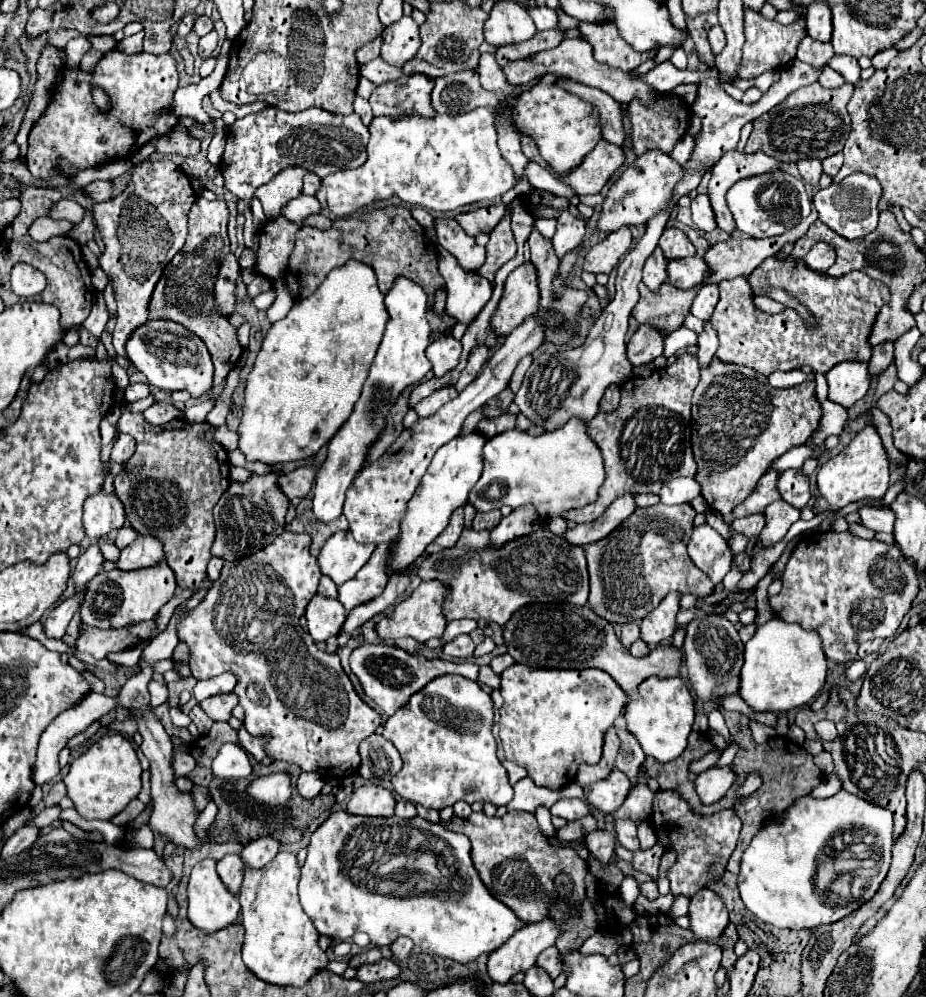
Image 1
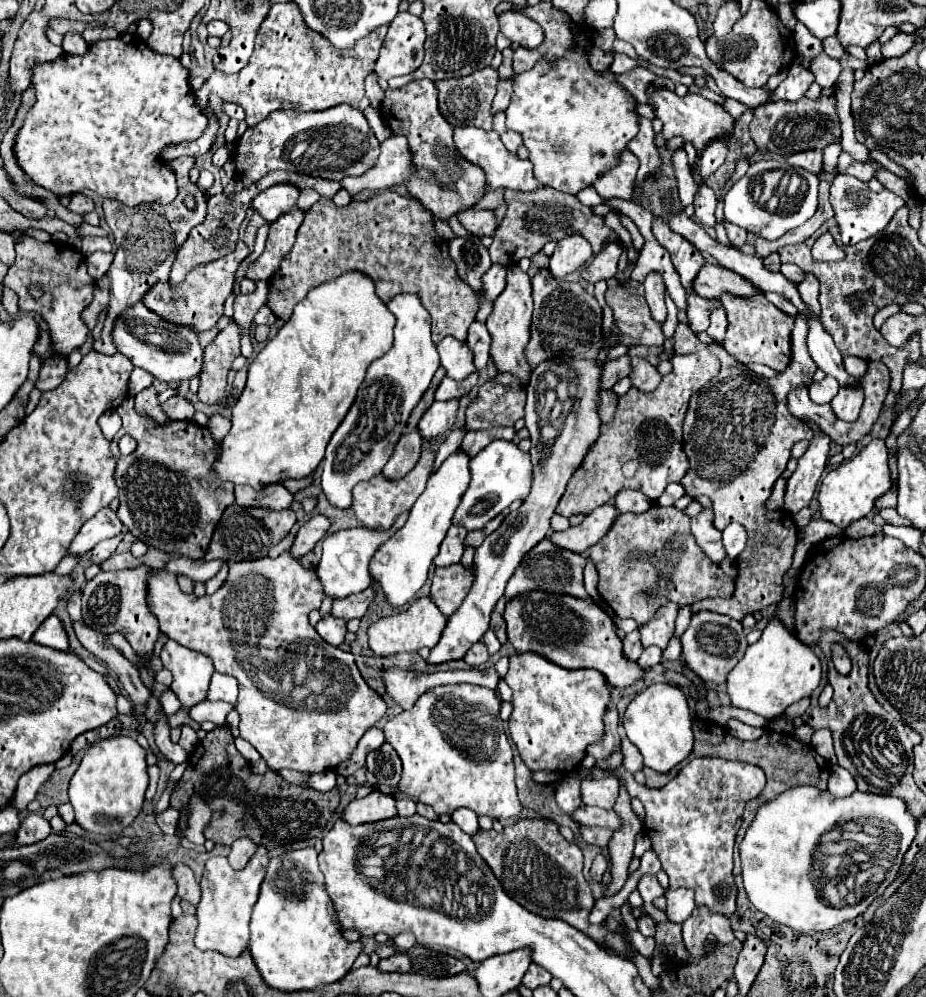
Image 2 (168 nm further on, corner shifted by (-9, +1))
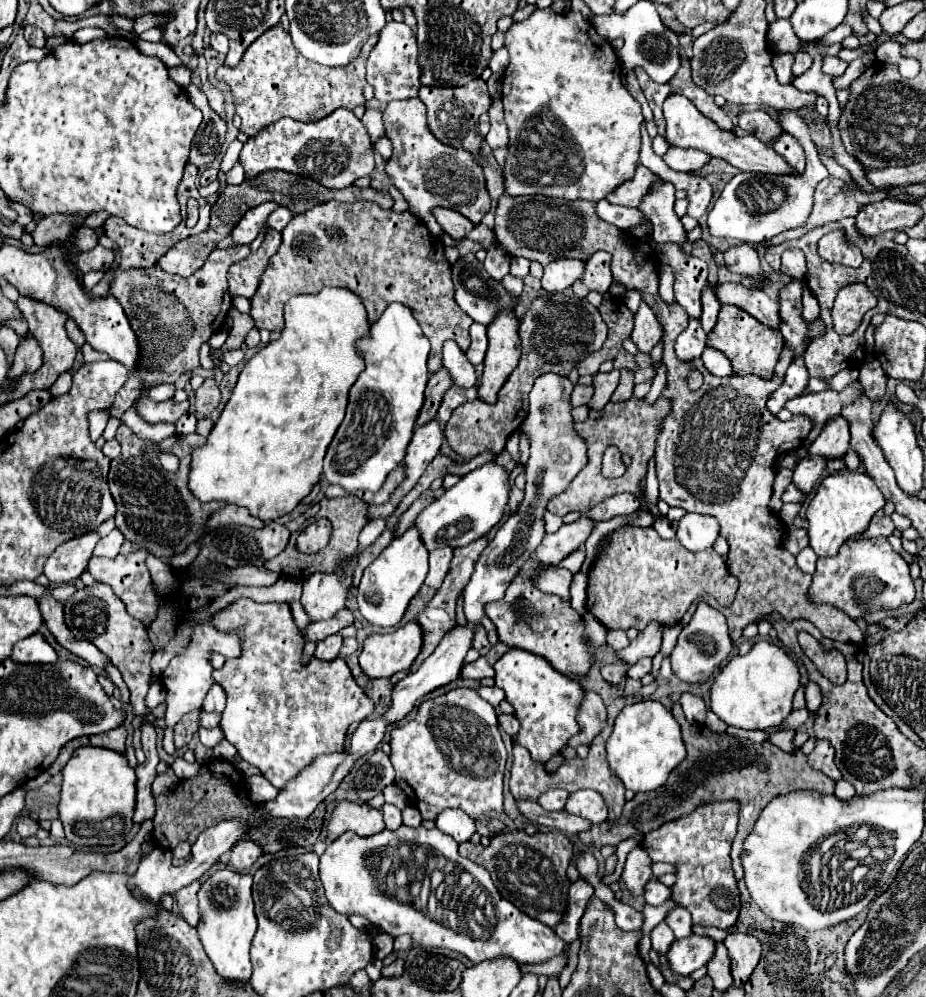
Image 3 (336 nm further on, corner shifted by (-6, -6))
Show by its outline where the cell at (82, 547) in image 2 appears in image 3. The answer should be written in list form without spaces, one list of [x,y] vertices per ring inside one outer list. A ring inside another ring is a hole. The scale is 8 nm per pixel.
[[[88,532],[84,536],[60,544],[60,548],[54,550],[54,554],[48,558],[44,566],[44,574],[48,576],[50,584],[62,586],[66,582],[76,580],[86,570],[98,540],[100,540],[98,532]]]

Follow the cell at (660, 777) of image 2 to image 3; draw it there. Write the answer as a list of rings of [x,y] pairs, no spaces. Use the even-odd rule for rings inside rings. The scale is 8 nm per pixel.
[[[678,702],[672,706],[672,714],[676,716],[676,720],[680,720],[684,744],[688,750],[688,756],[682,762],[682,766],[672,770],[664,786],[650,792],[638,792],[630,802],[626,802],[630,806],[624,808],[622,812],[624,816],[620,824],[594,824],[594,828],[588,834],[584,836],[582,832],[578,834],[580,842],[588,842],[590,846],[596,848],[602,848],[606,844],[616,846],[618,842],[634,836],[640,830],[650,832],[654,828],[660,828],[664,822],[676,820],[708,800],[738,800],[739,823],[730,857],[734,876],[739,881],[743,879],[744,874],[740,859],[744,840],[750,834],[756,818],[772,798],[794,790],[814,790],[820,794],[834,794],[834,780],[814,770],[808,764],[806,754],[802,754],[800,750],[784,752],[778,746],[774,746],[770,740],[762,744],[752,744],[748,740],[738,740],[728,734],[716,734],[702,724],[690,724]]]

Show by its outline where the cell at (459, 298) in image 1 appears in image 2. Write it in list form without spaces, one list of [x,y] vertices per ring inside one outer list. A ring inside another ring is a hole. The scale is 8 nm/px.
[[[493,263],[491,269],[483,277],[483,293],[481,293],[481,297],[487,297],[489,301],[493,301],[495,297],[499,297],[499,293],[503,289],[505,289],[505,267],[499,265],[499,263]]]

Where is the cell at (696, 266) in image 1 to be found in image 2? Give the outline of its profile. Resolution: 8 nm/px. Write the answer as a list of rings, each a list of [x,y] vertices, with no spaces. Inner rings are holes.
[[[707,263],[695,279],[695,293],[703,299],[719,299],[723,293],[737,297],[753,297],[761,291],[737,273],[731,273],[721,265]]]

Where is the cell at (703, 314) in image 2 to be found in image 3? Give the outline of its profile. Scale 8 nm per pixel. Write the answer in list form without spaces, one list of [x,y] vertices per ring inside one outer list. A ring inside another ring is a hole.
[[[690,318],[686,330],[676,338],[676,356],[680,360],[692,360],[702,354],[706,346],[706,332],[700,328],[698,318]]]

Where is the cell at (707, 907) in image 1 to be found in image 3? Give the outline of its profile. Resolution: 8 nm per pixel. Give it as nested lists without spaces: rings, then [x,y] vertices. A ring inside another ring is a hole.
[[[690,934],[684,940],[674,940],[670,950],[666,952],[666,958],[670,962],[670,968],[678,976],[688,976],[694,970],[706,966],[716,952],[716,940],[710,936],[698,936]]]

